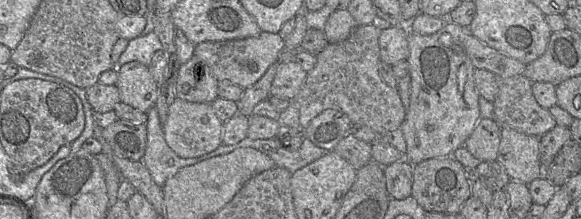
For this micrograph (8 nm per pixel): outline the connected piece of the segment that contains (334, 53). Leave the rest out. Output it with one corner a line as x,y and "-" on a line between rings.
372,24
357,26
346,40
328,43
316,56
316,65
307,73
299,93
291,101
299,109
303,132
317,115
327,109
341,110
350,118
352,125
363,124
377,135
401,128
406,109
397,88
388,86
379,74
380,31

